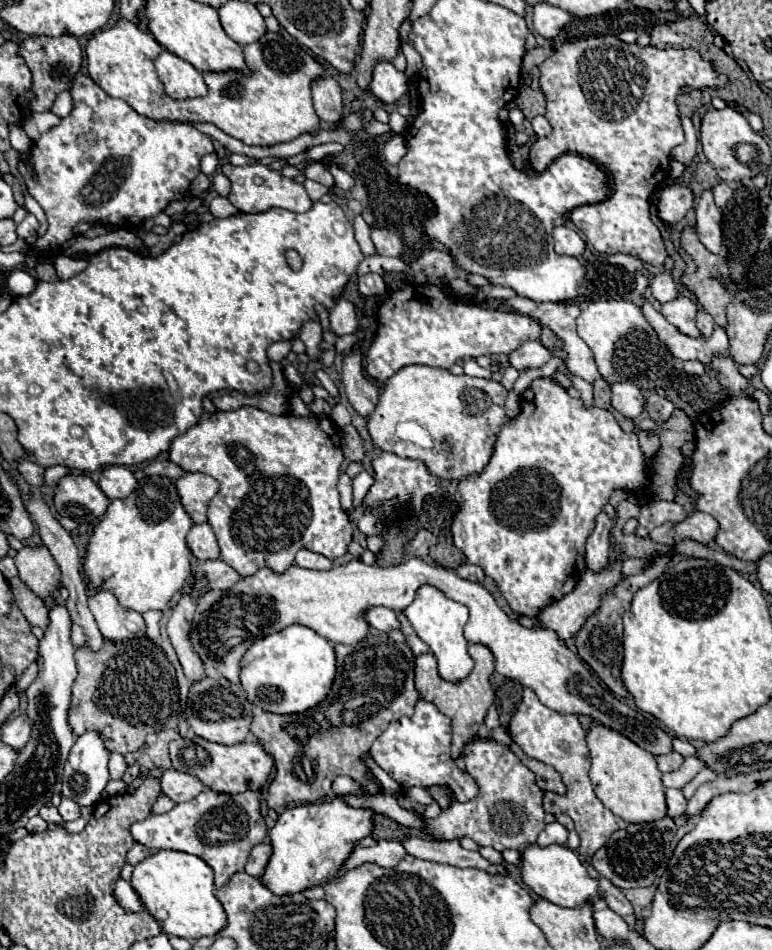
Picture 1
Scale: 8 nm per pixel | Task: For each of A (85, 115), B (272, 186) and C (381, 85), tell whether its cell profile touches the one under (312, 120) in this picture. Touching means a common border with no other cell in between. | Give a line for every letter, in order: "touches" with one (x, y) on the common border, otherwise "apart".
A: touches (132, 107)
B: apart
C: apart

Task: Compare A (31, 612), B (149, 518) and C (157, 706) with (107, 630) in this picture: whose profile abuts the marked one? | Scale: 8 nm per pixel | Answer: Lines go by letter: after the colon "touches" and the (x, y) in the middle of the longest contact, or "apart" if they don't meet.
A: apart
B: touches (116, 598)
C: touches (123, 640)

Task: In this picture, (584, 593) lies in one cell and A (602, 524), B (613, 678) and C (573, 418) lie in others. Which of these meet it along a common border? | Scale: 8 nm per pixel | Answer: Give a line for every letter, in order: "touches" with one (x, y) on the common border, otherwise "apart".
A: touches (599, 571)
B: touches (599, 607)
C: touches (563, 595)

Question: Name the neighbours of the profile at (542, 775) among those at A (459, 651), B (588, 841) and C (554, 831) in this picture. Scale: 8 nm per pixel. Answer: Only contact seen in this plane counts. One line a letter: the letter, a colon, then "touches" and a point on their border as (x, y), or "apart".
A: apart
B: touches (543, 763)
C: apart

